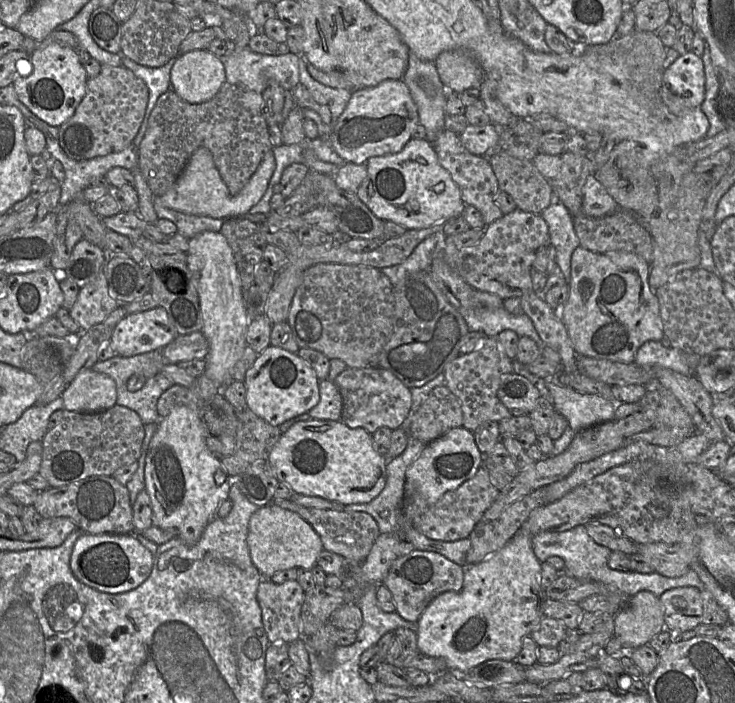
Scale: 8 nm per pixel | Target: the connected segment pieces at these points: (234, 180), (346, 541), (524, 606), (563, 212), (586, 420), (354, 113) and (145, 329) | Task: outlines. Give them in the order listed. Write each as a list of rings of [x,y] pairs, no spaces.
[[[227,81],[213,98],[199,104],[186,102],[173,89],[163,93],[149,116],[146,133],[138,148],[139,169],[154,196],[163,195],[175,184],[191,155],[202,146],[211,151],[215,165],[230,193],[239,193],[257,170],[264,155],[274,148],[264,118],[262,94],[246,85]]]
[[[273,499],[272,504],[298,514],[306,520],[320,536],[324,550],[347,559],[363,562],[368,556],[380,531],[375,519],[365,512],[346,512],[306,508],[289,499]]]
[[[515,534],[500,550],[488,556],[483,561],[464,567],[463,586],[459,591],[447,591],[435,597],[425,608],[424,612],[416,622],[417,648],[420,653],[443,658],[447,664],[447,671],[468,671],[469,669],[491,659],[511,661],[516,658],[522,647],[522,640],[534,630],[544,616],[543,604],[546,599],[544,590],[540,587],[541,562],[536,557],[532,548],[534,535]]]
[[[553,189],[550,204],[541,212],[541,217],[548,225],[549,242],[555,248],[556,263],[569,286],[571,258],[574,250],[580,246],[580,241],[568,209]]]
[[[557,374],[544,379],[555,411],[567,419],[575,432],[614,419],[614,402],[566,387],[558,381]]]
[[[387,79],[376,86],[359,88],[352,93],[332,131],[331,141],[334,150],[345,162],[366,165],[371,157],[400,152],[412,138],[418,123],[418,109],[405,82],[402,79]]]
[[[160,306],[127,314],[115,326],[110,344],[118,356],[130,357],[163,349],[179,334]]]

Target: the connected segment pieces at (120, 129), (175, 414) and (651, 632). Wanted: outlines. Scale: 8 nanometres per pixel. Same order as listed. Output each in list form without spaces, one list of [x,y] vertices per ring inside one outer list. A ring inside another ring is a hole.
[[[102,64],[100,73],[87,81],[87,90],[74,115],[59,126],[59,144],[65,154],[77,161],[88,160],[110,153],[120,152],[130,145],[139,132],[149,100],[145,81],[125,66]]]
[[[177,406],[159,421],[146,455],[145,490],[151,500],[154,525],[173,533],[187,545],[195,545],[199,541],[205,527],[216,517],[220,504],[229,498],[232,478],[221,464],[221,457],[208,449],[207,434],[206,427],[196,412],[186,406]]]
[[[639,591],[614,616],[613,636],[623,645],[637,648],[665,628],[664,607],[650,591]]]

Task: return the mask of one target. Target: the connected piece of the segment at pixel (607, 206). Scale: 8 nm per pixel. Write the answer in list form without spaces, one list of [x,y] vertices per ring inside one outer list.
[[[590,174],[583,187],[582,210],[590,217],[599,218],[617,210],[618,204],[605,187]]]

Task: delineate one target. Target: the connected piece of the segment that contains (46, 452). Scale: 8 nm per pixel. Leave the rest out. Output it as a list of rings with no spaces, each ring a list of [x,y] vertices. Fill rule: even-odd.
[[[116,404],[96,413],[62,411],[60,422],[47,430],[42,439],[39,473],[51,488],[66,486],[90,476],[113,476],[120,467],[138,461],[145,430],[134,410]]]

